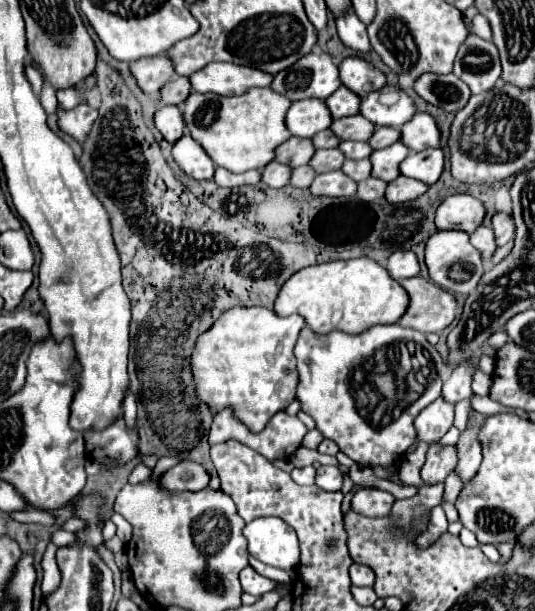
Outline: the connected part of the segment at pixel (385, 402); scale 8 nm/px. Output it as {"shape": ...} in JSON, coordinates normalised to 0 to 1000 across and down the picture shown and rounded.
{"shape":[[[701,530],[701,537],[686,537],[686,543],[675,543],[671,550],[656,550],[634,540],[615,547],[589,547],[570,534],[555,556],[551,583],[559,606],[555,651],[563,655],[566,674],[589,687],[604,717],[622,720],[634,736],[667,759],[723,766],[727,786],[753,792],[735,759],[746,759],[761,736],[779,727],[779,707],[772,697],[776,681],[824,648],[828,589],[813,566],[798,560],[794,547],[746,530]]]}

